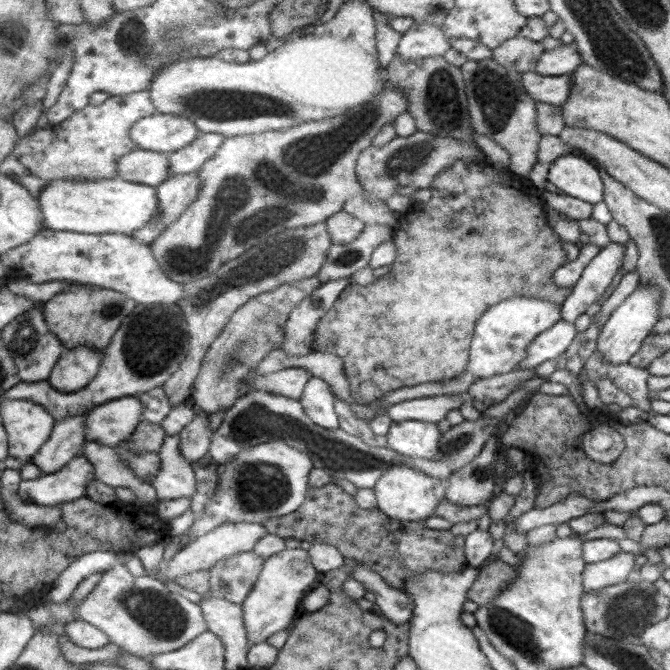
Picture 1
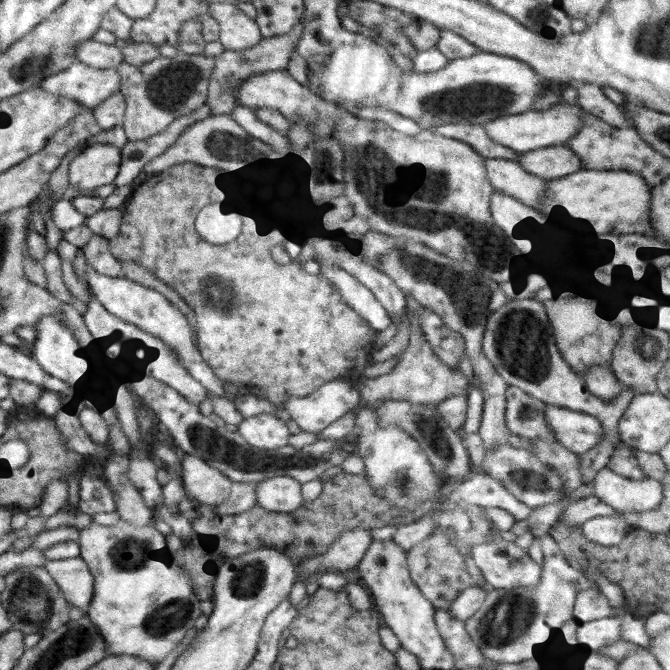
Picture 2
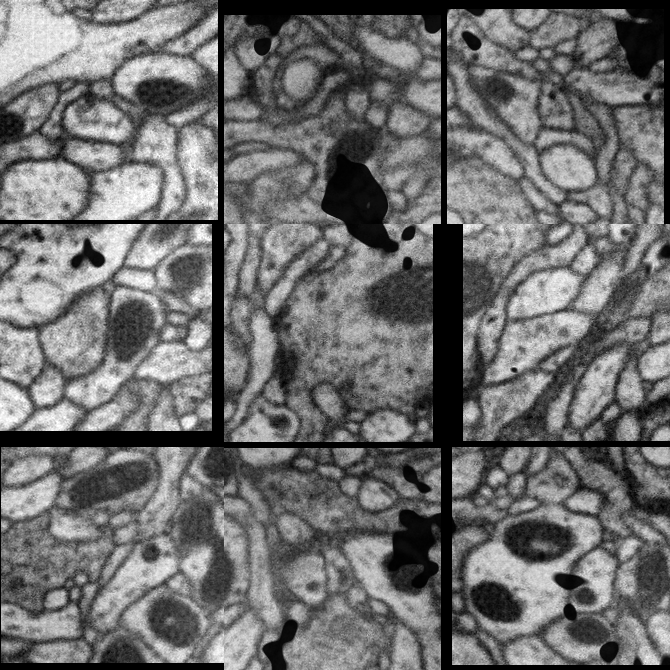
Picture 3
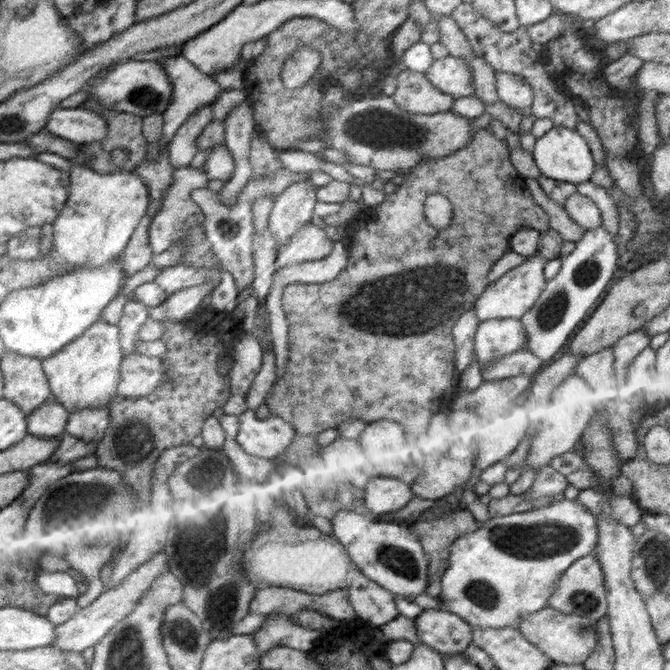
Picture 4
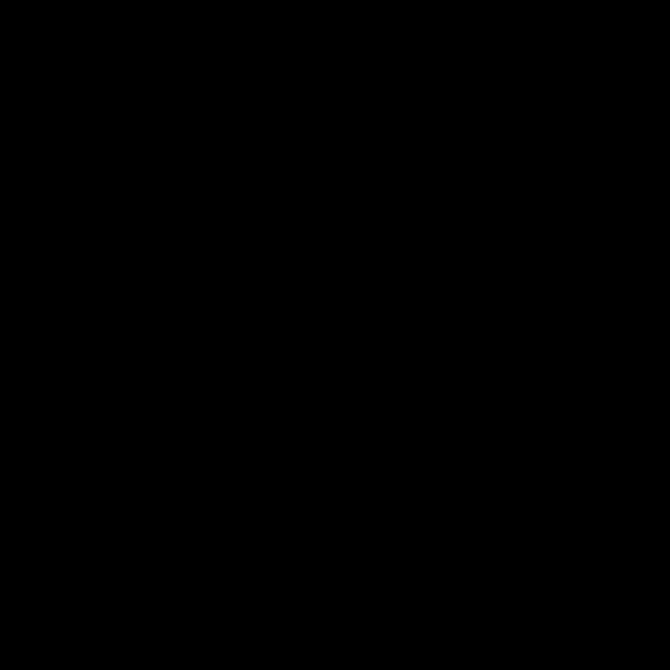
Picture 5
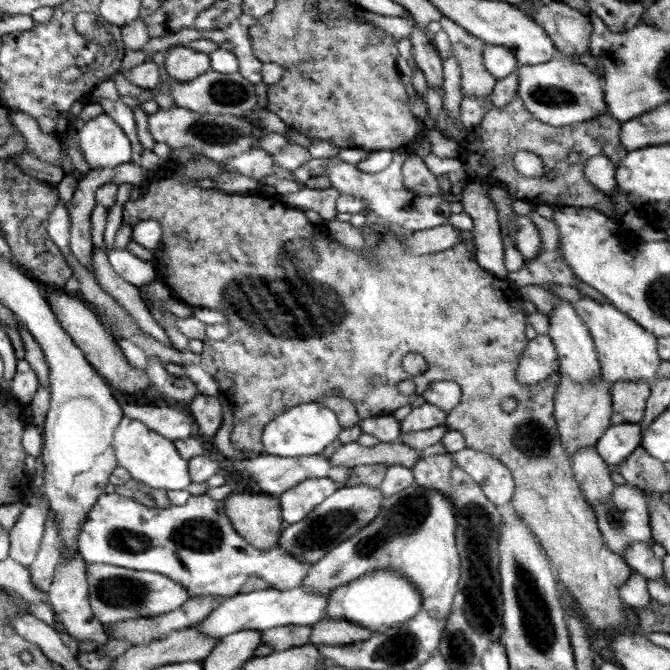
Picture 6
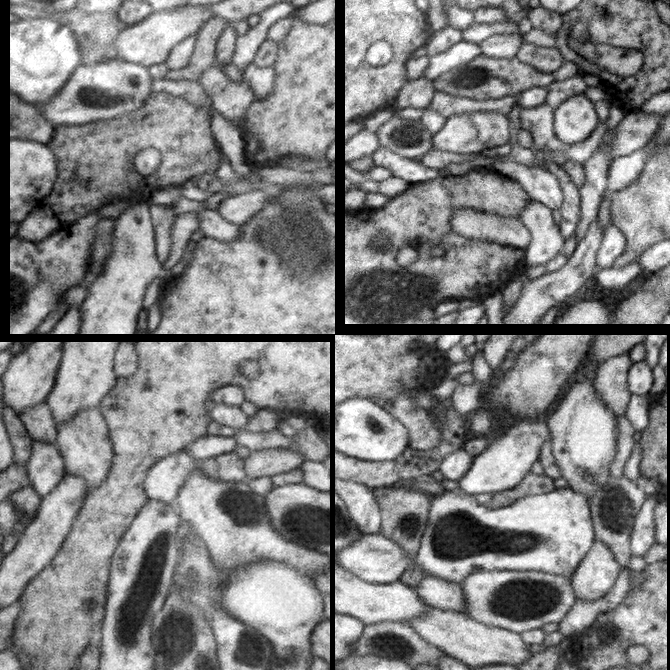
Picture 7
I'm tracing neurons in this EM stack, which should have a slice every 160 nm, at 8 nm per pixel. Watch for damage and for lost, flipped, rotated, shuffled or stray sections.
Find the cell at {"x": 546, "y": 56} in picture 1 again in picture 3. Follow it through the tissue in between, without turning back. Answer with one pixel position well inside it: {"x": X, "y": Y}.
{"x": 598, "y": 39}

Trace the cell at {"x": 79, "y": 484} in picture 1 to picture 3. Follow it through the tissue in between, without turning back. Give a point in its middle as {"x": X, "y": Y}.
{"x": 19, "y": 504}

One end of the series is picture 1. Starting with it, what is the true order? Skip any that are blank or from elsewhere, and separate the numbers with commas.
1, 2, 3, 4, 6, 7

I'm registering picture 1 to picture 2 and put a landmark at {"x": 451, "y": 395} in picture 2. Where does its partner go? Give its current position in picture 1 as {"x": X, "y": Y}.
{"x": 218, "y": 395}

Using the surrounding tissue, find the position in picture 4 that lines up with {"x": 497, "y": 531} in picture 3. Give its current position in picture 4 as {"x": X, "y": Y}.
{"x": 499, "y": 534}

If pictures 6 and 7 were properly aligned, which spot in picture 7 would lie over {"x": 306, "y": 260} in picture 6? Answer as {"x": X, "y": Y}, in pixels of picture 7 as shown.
{"x": 373, "y": 248}

